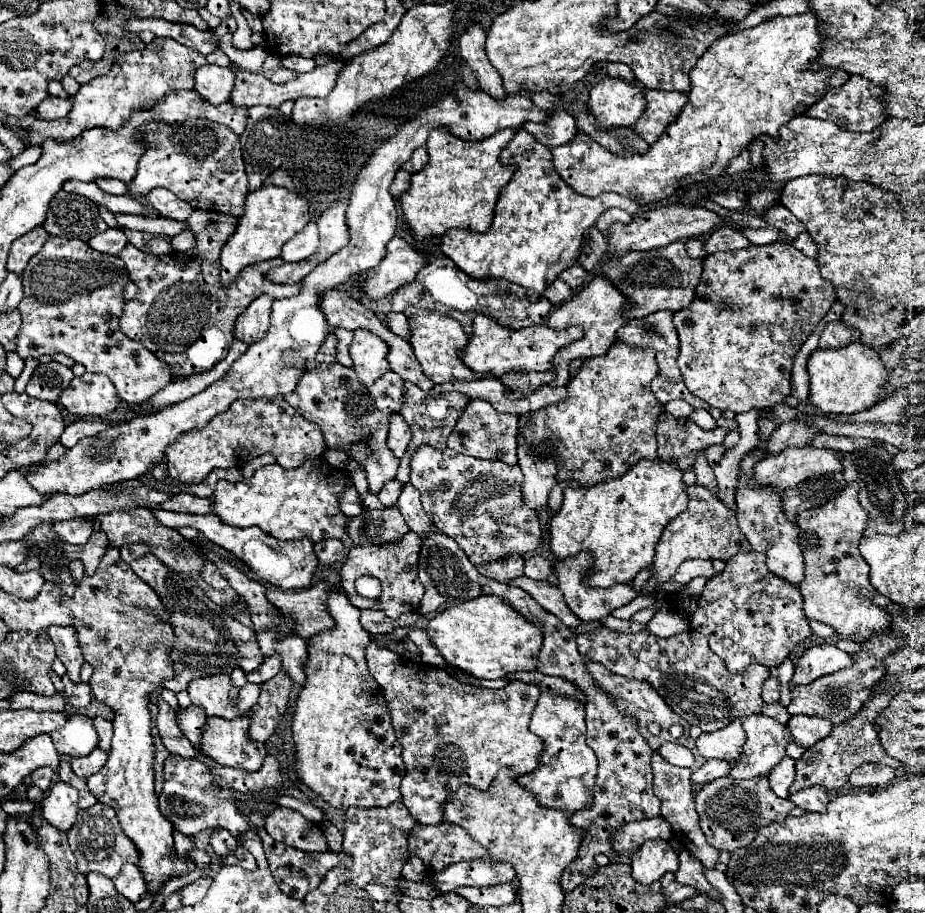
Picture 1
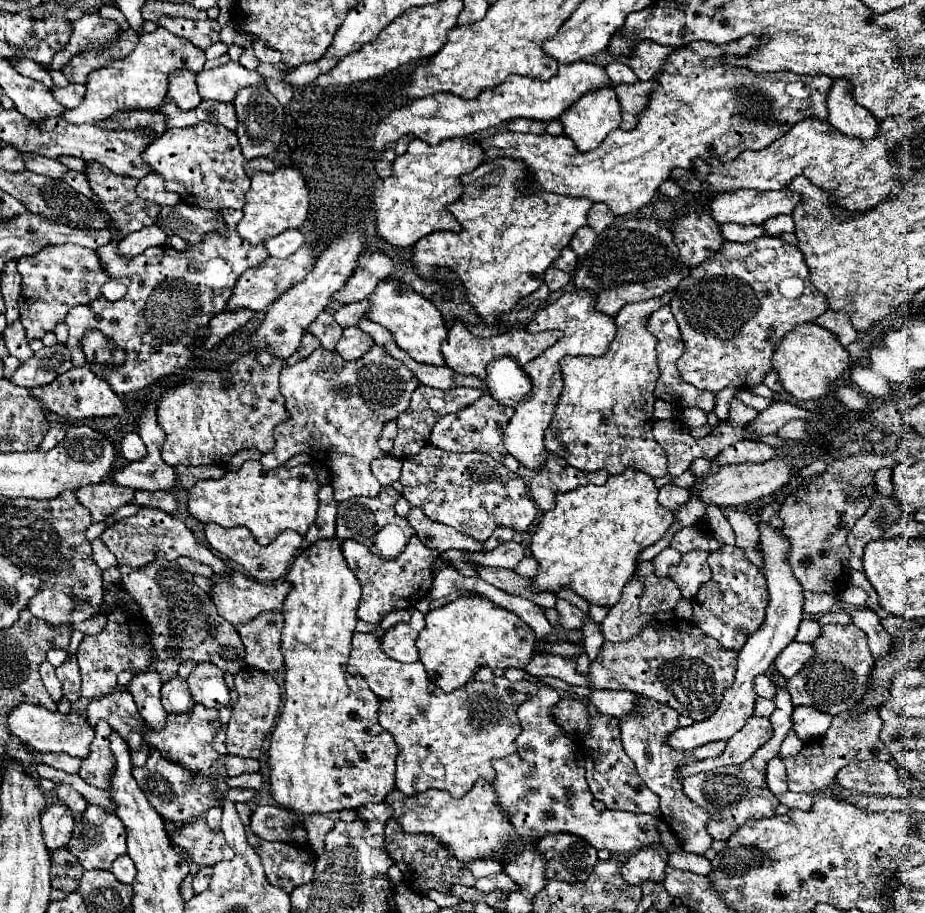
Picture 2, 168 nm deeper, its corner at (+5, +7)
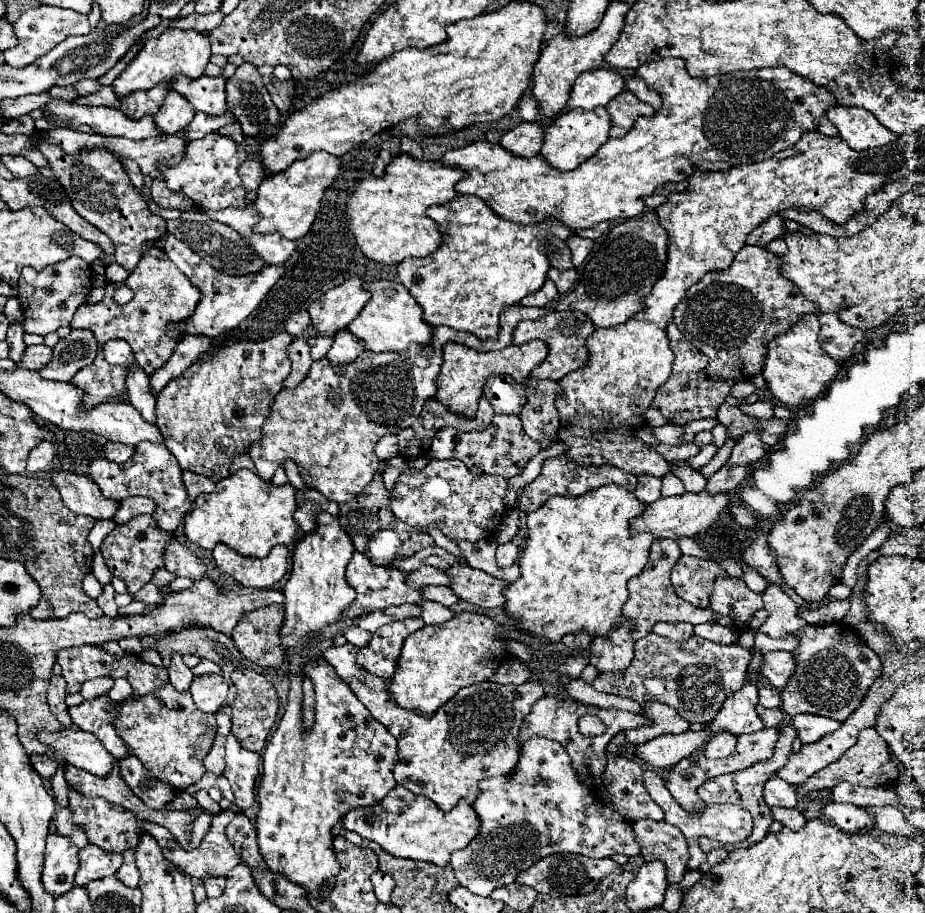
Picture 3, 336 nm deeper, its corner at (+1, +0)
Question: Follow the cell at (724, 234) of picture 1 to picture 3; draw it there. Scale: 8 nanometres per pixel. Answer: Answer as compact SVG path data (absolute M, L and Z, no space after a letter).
M773 215L769 217L767 221L763 221L761 225L757 225L749 237L747 237L747 245L759 245L759 247L765 247L769 241L773 241L775 237L781 237L783 235L783 219Z

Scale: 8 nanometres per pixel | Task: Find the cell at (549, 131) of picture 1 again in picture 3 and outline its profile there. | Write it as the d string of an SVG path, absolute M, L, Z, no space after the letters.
M519 123L503 135L501 145L519 157L535 157L541 151L543 139L545 131L539 123Z

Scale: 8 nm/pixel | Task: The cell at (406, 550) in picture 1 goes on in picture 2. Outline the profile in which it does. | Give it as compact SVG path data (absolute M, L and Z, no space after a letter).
M413 536L407 542L407 548L403 550L401 556L395 560L381 560L375 554L369 552L365 544L359 544L355 540L345 540L343 542L343 554L349 564L349 568L355 572L363 586L363 596L361 604L357 608L357 618L365 620L369 624L379 624L383 614L391 610L409 610L413 608L421 598L429 594L433 576L431 576L431 562L437 558L437 550L431 550L421 544L417 536Z

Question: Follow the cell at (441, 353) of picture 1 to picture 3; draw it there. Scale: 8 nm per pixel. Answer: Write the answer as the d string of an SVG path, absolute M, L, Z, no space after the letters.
M373 281L367 283L365 289L371 291L371 299L363 307L357 319L353 319L347 325L347 331L351 331L355 337L359 337L365 343L365 349L381 353L381 351L393 351L403 353L409 349L409 345L429 345L433 339L433 325L423 321L423 309L413 299L413 295L405 289L405 285L397 281Z

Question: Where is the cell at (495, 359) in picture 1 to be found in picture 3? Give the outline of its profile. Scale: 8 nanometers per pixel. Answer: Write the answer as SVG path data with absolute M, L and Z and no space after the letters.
M541 339L523 343L523 345L509 345L505 349L489 351L489 353L479 353L461 343L449 343L443 349L443 365L437 379L435 397L441 403L445 403L453 413L473 417L473 413L477 411L477 401L483 395L483 385L491 375L511 375L517 383L523 383L529 377L529 373L545 361L547 351L549 347Z

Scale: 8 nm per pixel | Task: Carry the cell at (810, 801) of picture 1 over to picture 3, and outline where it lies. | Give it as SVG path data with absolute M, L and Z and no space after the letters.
M777 807L777 809L773 809L773 817L777 821L781 821L785 827L791 827L791 829L801 829L807 823L805 815L801 811L797 811L797 809L781 809L781 807Z

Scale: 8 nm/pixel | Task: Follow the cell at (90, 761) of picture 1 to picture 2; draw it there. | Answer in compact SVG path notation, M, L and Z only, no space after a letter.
M49 752L49 754L43 754L43 756L41 756L41 762L47 764L47 766L51 766L51 768L55 768L55 770L63 770L63 772L75 774L75 772L79 770L79 766L81 766L83 760L71 758L71 756L65 754L65 752L57 752L57 754L55 754L55 752Z

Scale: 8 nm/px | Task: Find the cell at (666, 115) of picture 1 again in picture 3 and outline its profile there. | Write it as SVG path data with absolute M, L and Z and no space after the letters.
M627 89L619 93L613 101L609 101L607 111L611 115L611 137L625 137L631 131L631 125L641 115L653 115L653 107L643 103L637 95L629 93Z

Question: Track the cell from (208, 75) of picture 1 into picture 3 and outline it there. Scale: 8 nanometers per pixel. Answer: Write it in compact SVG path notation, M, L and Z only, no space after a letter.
M169 91L165 97L165 103L153 117L155 117L157 127L163 133L173 135L179 129L183 129L193 119L193 115L195 115L193 105L189 105L189 101L185 101L185 97L181 97L181 93Z

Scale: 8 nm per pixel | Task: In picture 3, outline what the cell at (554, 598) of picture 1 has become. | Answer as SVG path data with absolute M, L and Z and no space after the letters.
M453 565L447 571L453 577L451 589L463 599L473 605L491 609L491 607L503 607L505 597L503 597L503 587L507 587L507 581L497 579L485 571L473 569L473 567L463 567L463 565Z

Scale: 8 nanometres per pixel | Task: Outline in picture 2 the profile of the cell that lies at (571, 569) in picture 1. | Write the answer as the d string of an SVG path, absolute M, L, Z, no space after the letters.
M557 600L555 610L559 614L559 624L565 630L581 630L585 622L585 612L581 612L577 606L569 604L567 600Z

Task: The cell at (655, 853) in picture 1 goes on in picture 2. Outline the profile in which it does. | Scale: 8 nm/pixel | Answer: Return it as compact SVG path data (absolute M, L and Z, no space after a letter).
M661 844L647 846L645 850L635 852L627 860L627 864L621 868L621 874L623 874L625 882L629 882L631 886L639 886L647 880L663 882L667 858L669 858L669 854Z

